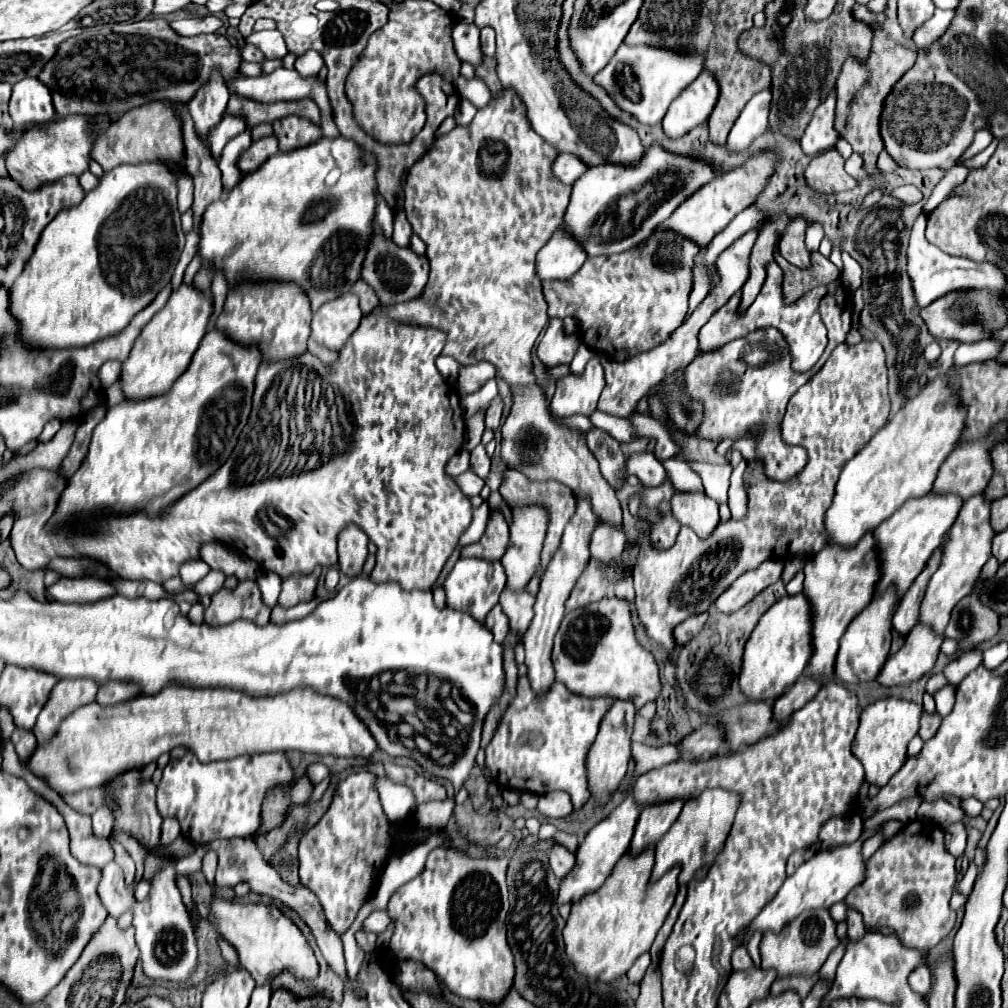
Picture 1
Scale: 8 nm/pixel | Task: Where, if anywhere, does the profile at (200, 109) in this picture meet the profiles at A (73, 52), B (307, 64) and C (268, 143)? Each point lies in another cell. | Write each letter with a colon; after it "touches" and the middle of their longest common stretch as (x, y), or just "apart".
A: touches (207, 81)
B: apart
C: apart

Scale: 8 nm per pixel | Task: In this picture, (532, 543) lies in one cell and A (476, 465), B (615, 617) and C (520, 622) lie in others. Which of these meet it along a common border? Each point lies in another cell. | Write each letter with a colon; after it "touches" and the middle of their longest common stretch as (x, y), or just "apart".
A: apart
B: apart
C: touches (514, 590)

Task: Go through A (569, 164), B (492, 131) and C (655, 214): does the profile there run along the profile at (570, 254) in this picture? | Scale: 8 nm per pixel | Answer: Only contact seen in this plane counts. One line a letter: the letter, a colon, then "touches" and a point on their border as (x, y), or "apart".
A: apart
B: touches (537, 252)
C: touches (575, 240)

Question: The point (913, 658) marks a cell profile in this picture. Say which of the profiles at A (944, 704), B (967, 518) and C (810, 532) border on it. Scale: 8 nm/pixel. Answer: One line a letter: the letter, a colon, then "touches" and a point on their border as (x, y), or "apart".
A: apart
B: touches (932, 629)
C: apart

